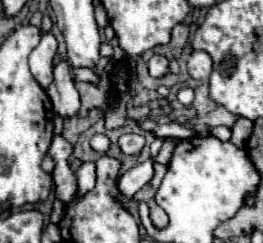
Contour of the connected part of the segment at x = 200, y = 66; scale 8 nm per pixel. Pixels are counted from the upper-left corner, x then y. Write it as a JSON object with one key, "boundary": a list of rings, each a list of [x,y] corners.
{"boundary":[[[192,52],[190,58],[188,58],[188,74],[194,78],[194,80],[202,80],[206,82],[208,76],[212,72],[212,58],[206,54],[206,52]]]}

